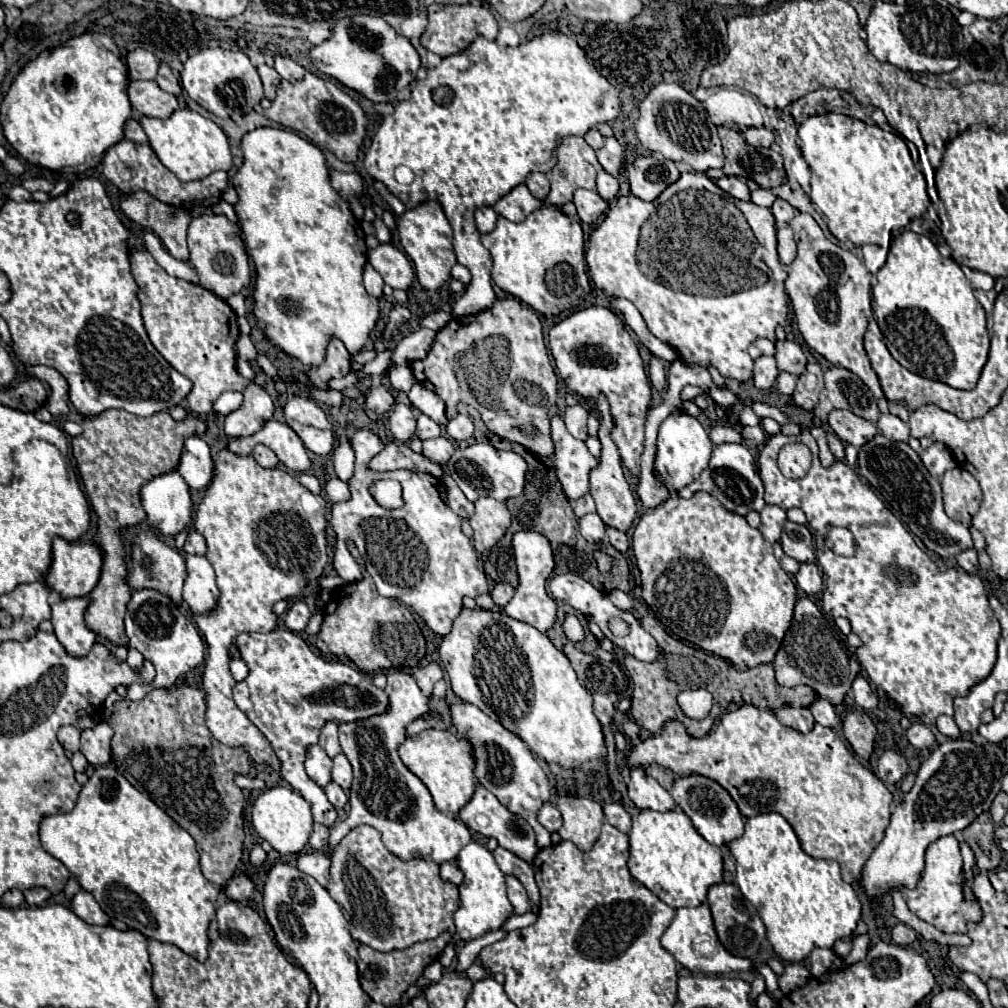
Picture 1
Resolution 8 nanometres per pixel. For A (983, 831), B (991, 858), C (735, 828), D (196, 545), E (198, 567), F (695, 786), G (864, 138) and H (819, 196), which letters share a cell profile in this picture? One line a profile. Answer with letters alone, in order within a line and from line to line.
A B
C F
D
E
G H

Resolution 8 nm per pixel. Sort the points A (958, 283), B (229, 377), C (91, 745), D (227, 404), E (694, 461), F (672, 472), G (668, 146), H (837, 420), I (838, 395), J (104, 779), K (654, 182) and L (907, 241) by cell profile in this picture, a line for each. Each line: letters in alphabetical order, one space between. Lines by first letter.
A L
B
C
D
E F
G
H
I
J
K

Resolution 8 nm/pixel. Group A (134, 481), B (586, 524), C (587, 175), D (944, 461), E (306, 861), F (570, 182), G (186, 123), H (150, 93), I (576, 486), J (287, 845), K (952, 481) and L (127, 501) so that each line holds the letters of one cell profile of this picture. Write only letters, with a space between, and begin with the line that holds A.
A L
B
C F
D
E
G
H
I
J
K

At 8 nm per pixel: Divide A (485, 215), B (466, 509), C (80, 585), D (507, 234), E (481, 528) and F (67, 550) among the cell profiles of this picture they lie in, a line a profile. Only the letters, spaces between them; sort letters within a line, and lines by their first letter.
A
B
C F
D
E

